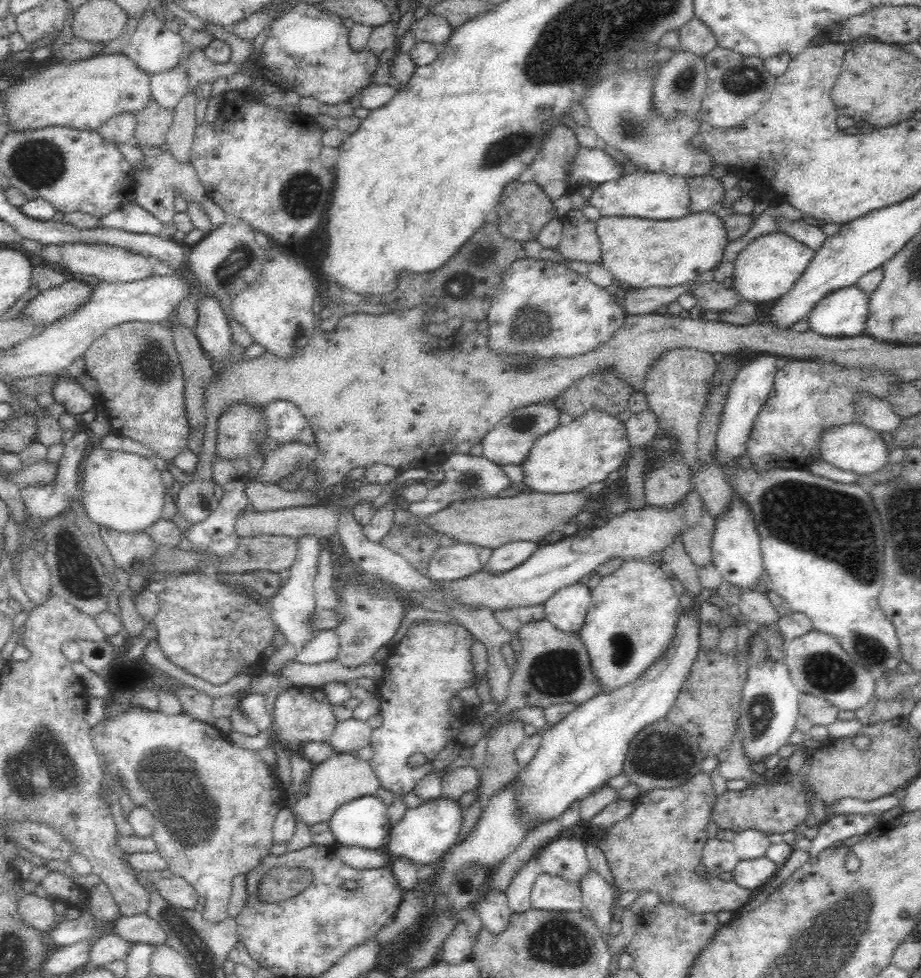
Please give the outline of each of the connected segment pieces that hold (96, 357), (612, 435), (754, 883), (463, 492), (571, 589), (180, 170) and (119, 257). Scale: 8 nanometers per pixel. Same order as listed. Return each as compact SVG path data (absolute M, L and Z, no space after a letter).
M123 322L104 330L100 338L92 341L83 354L85 373L98 382L97 396L106 418L115 433L132 438L150 448L166 461L176 462L177 454L186 448L189 426L185 407L185 380L180 355L175 349L172 331L156 322Z
M589 411L565 426L559 424L554 430L538 436L525 461L519 464L524 473L523 483L520 484L524 486L526 491L542 492L544 494L582 490L582 488L586 488L594 482L610 481L614 478L619 470L618 468L625 462L629 450L625 423L618 421L616 416L610 415L608 412Z
M765 855L752 860L740 859L731 870L732 881L738 886L754 890L760 888L770 878L774 878L779 865L766 858Z
M469 452L466 454L451 454L446 457L441 466L441 470L445 472L443 480L439 483L431 483L424 500L408 504L406 510L412 516L417 516L419 519L425 518L442 510L448 504L456 502L458 499L470 500L470 498L496 497L496 494L512 484L504 471L502 471L502 467L488 460L484 455L474 456Z
M574 582L560 588L544 602L545 620L564 633L578 633L586 621L591 603L591 590L584 583Z
M140 147L144 153L144 161L140 167L134 169L132 178L134 189L131 199L144 210L154 215L162 224L170 223L175 216L175 194L178 192L188 202L196 202L208 214L214 227L221 225L225 220L224 211L216 205L214 199L206 193L204 185L200 183L198 174L192 166L183 166L172 157L165 147Z
M62 242L58 245L58 248L60 248L60 255L66 268L76 276L93 276L99 281L108 283L140 281L154 276L154 261L151 258L111 244L108 245L104 242L100 242L100 244L94 244L93 242L92 244L84 244L83 242L66 244Z

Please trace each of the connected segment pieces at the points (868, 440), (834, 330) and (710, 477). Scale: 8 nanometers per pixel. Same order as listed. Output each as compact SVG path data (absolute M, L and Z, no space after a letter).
M862 423L840 424L840 426L830 426L820 434L818 442L818 455L820 460L825 460L842 470L852 470L857 474L872 474L884 468L888 461L890 448L884 443L879 432L864 426Z
M858 285L827 294L809 312L809 329L825 337L863 334L870 304L868 296Z
M700 465L691 476L695 491L707 506L710 516L714 519L728 510L732 499L732 488L725 478L725 473L718 465Z

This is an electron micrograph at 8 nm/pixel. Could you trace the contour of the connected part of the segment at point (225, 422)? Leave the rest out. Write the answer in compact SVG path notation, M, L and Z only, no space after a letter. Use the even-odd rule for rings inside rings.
M234 403L222 412L217 421L217 458L234 460L256 452L258 436L264 432L263 415L256 407Z

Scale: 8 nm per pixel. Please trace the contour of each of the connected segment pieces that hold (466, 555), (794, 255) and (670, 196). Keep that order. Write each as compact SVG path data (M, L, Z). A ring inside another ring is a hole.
M457 543L439 546L430 556L427 576L436 581L451 581L466 578L480 571L478 548L473 544Z
M770 232L754 238L748 242L732 260L735 270L732 288L743 300L756 302L768 302L784 296L794 286L807 270L815 250L798 242L785 232Z
M636 170L634 173L624 174L618 181L603 182L592 187L590 205L600 211L602 217L640 217L651 218L652 220L676 220L691 214L689 186L687 178L672 176L668 174L644 172Z

